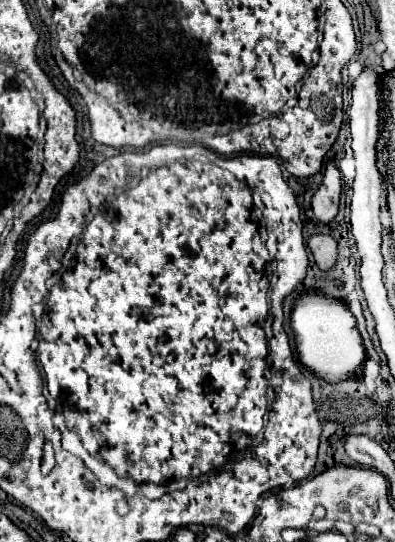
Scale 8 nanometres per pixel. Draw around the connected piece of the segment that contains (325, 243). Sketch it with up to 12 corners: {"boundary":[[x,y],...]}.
{"boundary":[[311,235],[307,245],[321,271],[337,261],[337,241],[329,235]]}

